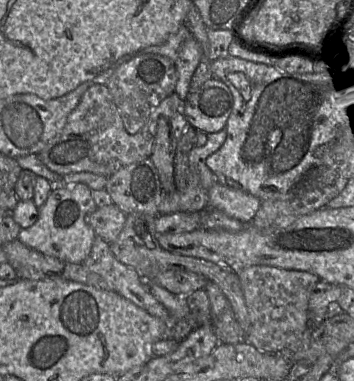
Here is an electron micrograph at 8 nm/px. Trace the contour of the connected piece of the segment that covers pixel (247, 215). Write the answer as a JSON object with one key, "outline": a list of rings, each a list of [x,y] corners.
{"outline":[[[215,182],[208,189],[208,207],[219,210],[231,218],[249,224],[257,213],[261,200],[240,189]]]}

